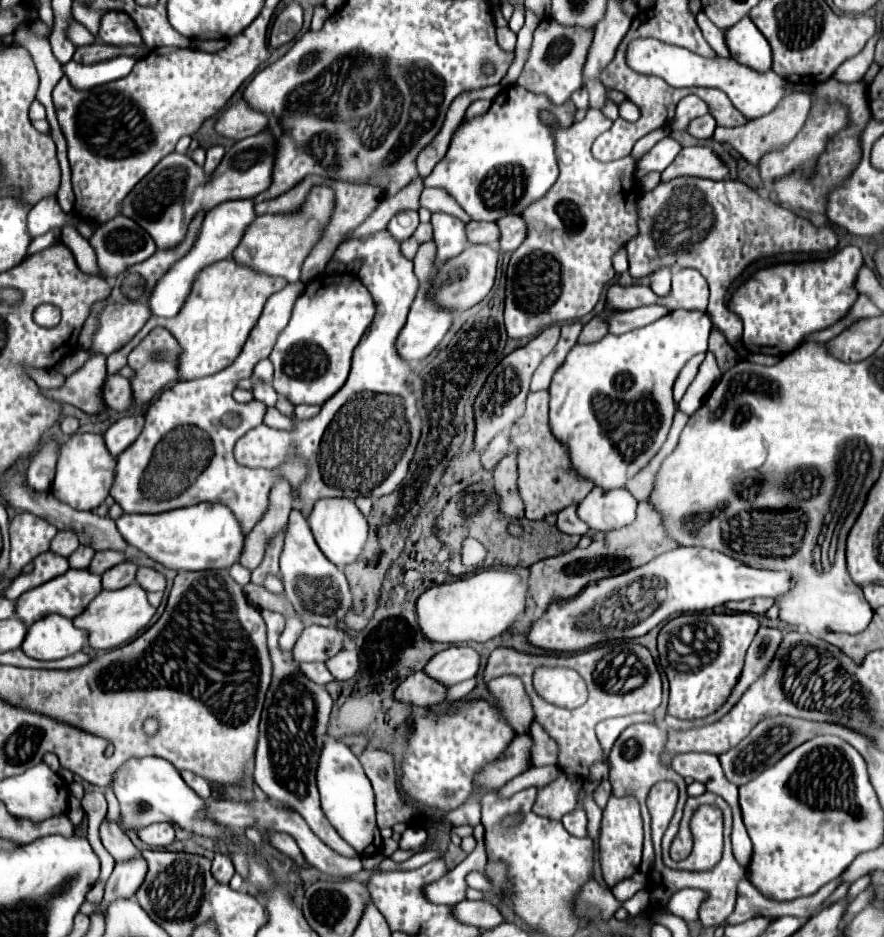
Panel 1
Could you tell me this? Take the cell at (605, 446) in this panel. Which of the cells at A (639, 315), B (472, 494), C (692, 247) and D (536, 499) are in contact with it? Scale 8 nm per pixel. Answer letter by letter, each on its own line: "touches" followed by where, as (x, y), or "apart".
A: touches (640, 327)
B: apart
C: touches (709, 318)
D: touches (564, 444)

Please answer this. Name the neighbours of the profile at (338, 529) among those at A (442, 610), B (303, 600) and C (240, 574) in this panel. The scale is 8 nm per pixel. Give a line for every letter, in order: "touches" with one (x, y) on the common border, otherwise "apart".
A: apart
B: touches (319, 546)
C: apart

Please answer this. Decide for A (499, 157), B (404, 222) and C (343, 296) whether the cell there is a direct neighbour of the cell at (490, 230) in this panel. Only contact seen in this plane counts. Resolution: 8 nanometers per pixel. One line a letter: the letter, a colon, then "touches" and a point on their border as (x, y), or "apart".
A: touches (484, 221)
B: apart
C: apart

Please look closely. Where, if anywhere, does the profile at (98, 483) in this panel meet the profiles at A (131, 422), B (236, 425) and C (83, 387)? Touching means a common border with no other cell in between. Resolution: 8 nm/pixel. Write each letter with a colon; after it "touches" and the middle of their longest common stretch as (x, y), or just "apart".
A: touches (107, 447)
B: touches (114, 475)
C: apart

